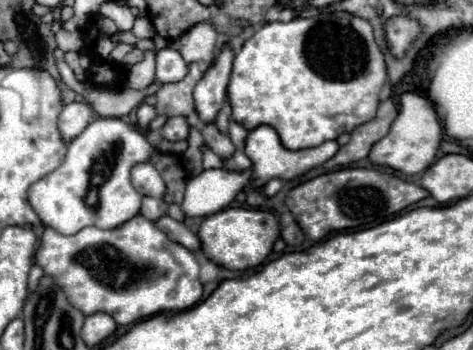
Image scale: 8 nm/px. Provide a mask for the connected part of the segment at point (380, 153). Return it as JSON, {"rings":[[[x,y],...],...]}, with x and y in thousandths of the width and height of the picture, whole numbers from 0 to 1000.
{"rings":[[[854,266],[846,277],[846,323],[837,346],[829,351],[820,386],[786,414],[778,460],[791,471],[829,477],[833,489],[846,489],[854,500],[879,500],[918,466],[930,403],[934,403],[934,357],[926,346],[913,289],[879,266]]]}

